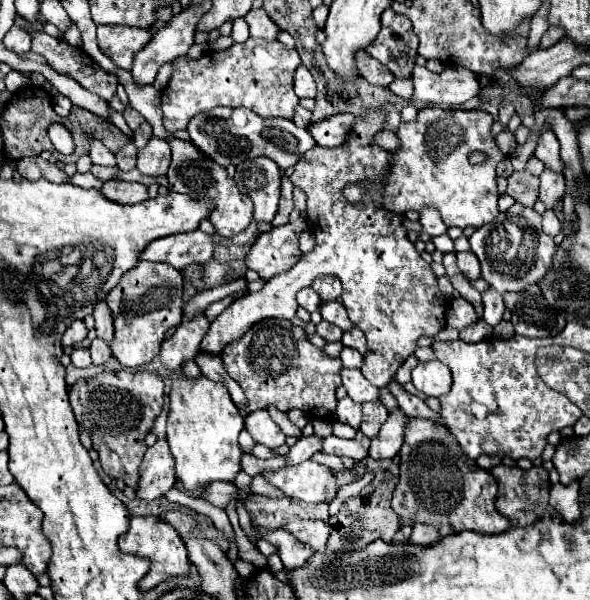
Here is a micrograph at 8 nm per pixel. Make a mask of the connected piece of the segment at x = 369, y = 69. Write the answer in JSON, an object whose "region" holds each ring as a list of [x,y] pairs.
{"region":[[[360,51],[356,55],[356,63],[360,69],[360,75],[378,87],[388,87],[394,81],[394,75],[390,73],[390,69],[386,65],[380,65],[374,57],[370,57],[366,51]]]}

